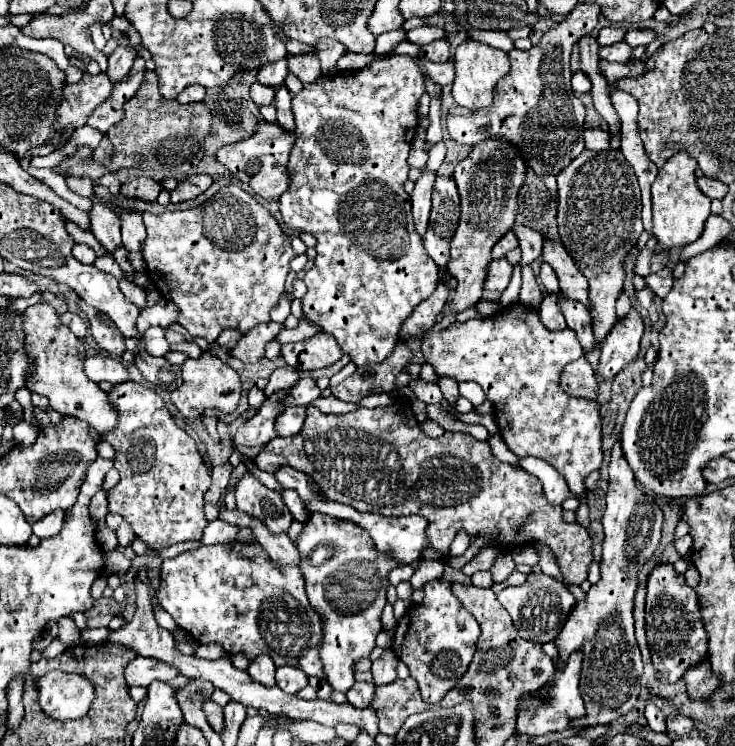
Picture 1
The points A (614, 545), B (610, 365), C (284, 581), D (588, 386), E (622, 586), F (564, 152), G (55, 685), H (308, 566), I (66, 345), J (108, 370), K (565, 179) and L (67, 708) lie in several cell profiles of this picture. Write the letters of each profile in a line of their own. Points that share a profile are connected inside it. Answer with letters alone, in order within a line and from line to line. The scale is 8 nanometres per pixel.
A E
B
C
D
F
G L
H
I
J
K

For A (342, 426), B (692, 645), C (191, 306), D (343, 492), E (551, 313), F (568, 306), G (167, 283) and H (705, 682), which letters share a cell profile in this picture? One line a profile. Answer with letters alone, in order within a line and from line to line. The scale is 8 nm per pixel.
A D
B
C G
E
F
H

